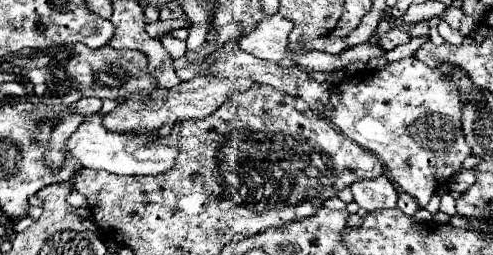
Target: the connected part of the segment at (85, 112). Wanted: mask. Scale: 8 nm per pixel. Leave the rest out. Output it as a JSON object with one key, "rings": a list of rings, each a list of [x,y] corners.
{"rings":[[[82,98],[80,102],[76,102],[76,112],[74,114],[82,114],[86,118],[90,118],[94,112],[98,112],[102,106],[100,98]]]}

